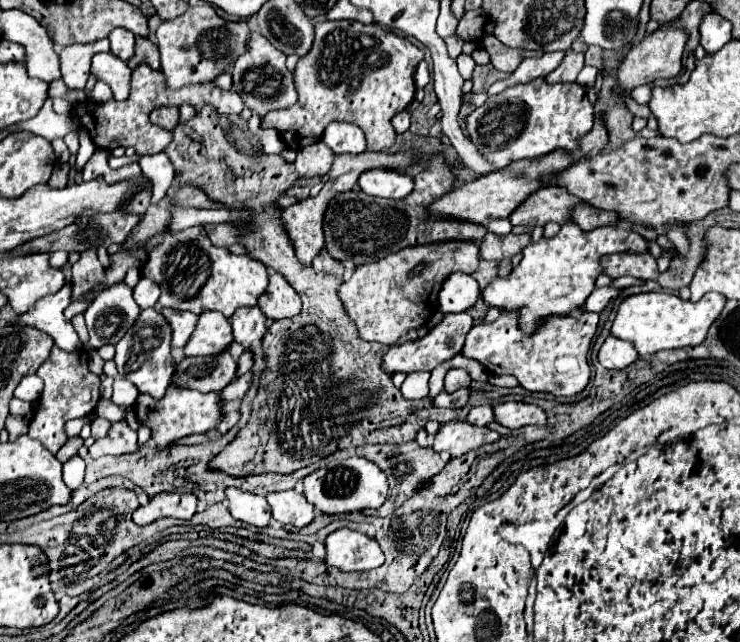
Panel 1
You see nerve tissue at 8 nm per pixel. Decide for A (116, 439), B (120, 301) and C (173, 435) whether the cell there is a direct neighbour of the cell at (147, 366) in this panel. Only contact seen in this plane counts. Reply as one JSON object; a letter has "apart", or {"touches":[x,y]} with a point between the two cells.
{"A":"apart","B":{"touches":[128,328]},"C":{"touches":[164,392]}}

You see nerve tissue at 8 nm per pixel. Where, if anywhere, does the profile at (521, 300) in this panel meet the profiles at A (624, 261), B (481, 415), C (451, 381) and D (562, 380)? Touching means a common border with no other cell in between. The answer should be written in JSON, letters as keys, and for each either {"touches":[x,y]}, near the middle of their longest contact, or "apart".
{"A":{"touches":[618,253]},"B":"apart","C":"apart","D":{"touches":[538,324]}}

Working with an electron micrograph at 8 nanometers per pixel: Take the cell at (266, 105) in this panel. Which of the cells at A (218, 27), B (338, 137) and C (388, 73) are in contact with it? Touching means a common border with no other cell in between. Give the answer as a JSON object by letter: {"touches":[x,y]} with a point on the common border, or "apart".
{"A":{"touches":[243,53]},"B":"apart","C":{"touches":[291,105]}}

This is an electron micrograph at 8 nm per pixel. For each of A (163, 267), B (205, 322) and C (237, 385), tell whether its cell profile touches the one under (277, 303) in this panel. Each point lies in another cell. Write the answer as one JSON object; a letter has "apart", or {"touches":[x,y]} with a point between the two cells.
{"A":{"touches":[265,289]},"B":"apart","C":"apart"}

